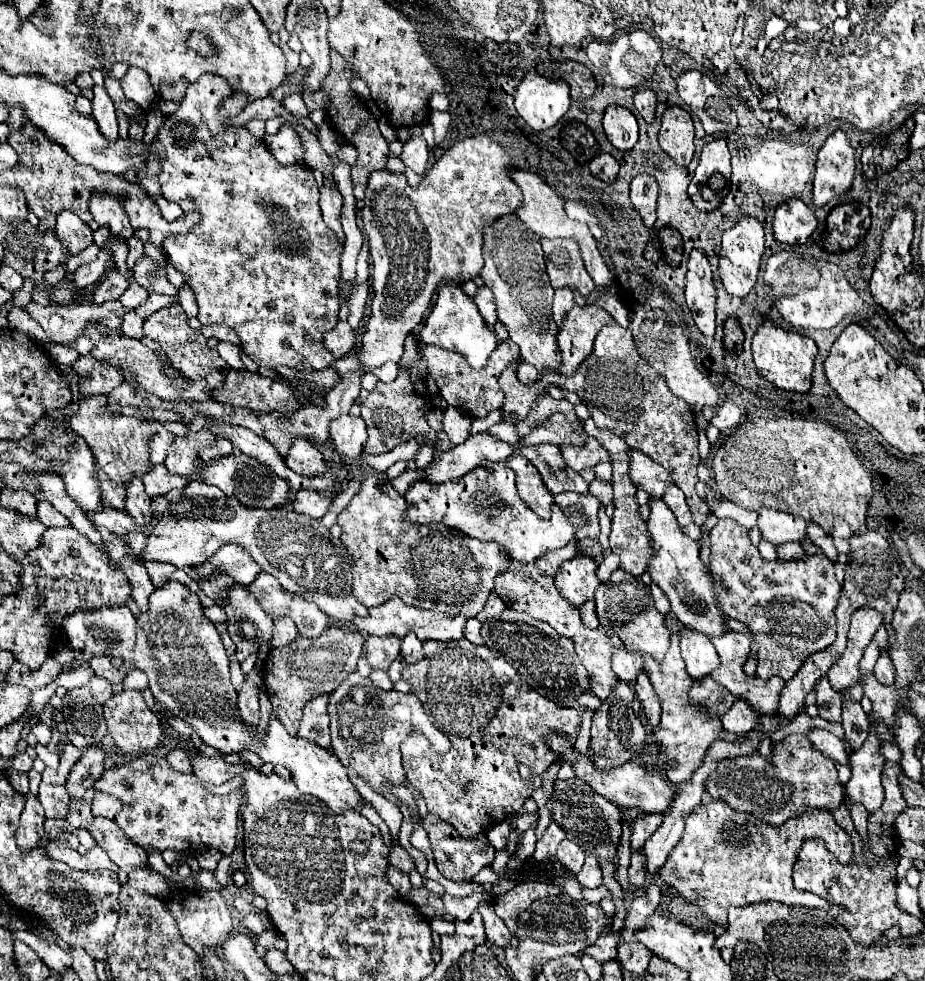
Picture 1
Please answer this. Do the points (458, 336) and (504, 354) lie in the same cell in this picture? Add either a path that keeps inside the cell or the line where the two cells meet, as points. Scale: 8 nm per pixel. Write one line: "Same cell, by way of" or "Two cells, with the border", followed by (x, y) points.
Two cells, with the border (432, 345), (441, 346), (446, 350), (461, 354), (472, 368), (480, 370), (480, 368), (483, 368), (488, 363), (492, 352), (498, 347), (499, 341)

